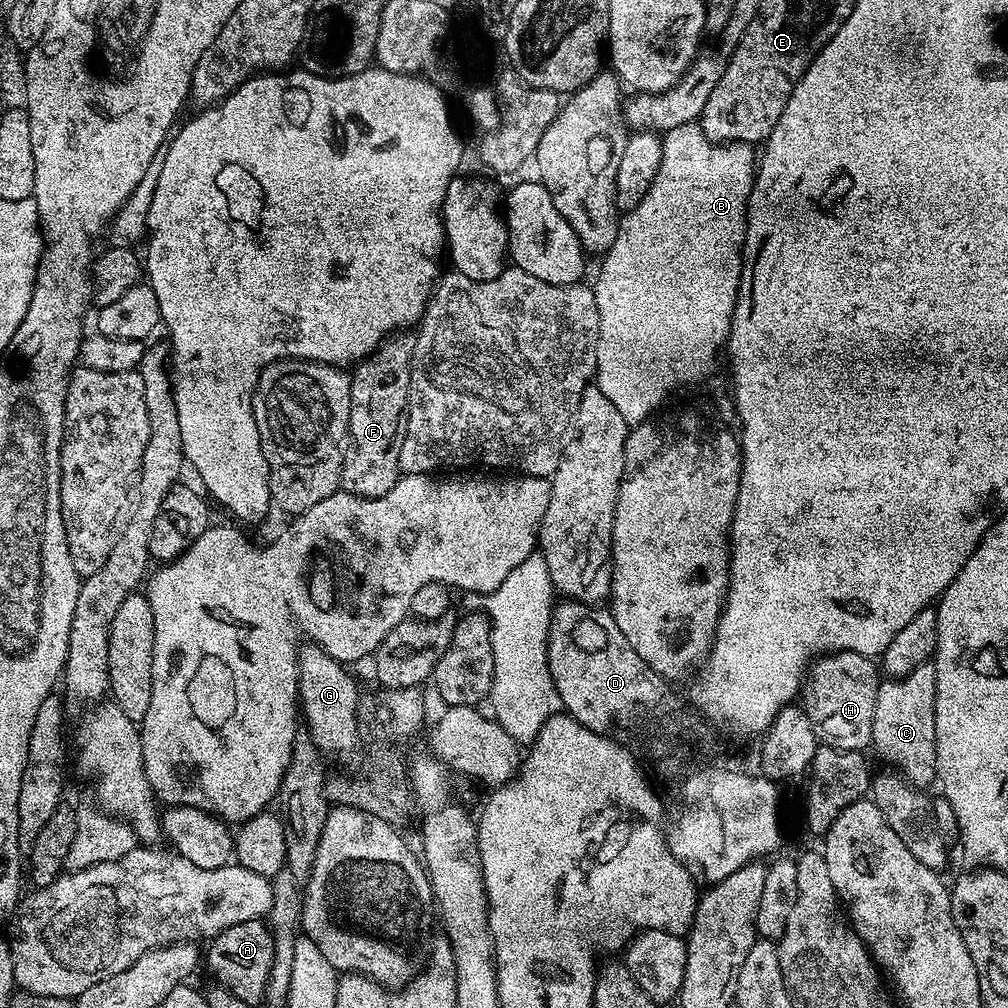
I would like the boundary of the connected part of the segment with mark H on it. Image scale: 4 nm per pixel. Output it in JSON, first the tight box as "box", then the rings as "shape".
{"box":[802,652,881,752],"shape":[[[833,652],[811,665],[802,684],[802,696],[808,699],[806,711],[820,744],[851,752],[864,752],[871,745],[874,702],[878,702],[881,679],[881,669],[873,657],[853,652]]]}

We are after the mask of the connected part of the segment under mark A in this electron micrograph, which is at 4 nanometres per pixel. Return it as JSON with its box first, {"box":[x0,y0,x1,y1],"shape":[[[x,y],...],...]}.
{"box":[206,919,276,1006],"shape":[[[263,919],[242,922],[238,926],[230,926],[220,935],[211,937],[212,944],[206,948],[206,964],[216,975],[215,983],[226,987],[242,1002],[250,1006],[265,999],[269,983],[272,979],[272,965],[276,962],[276,941],[274,933]]]}

